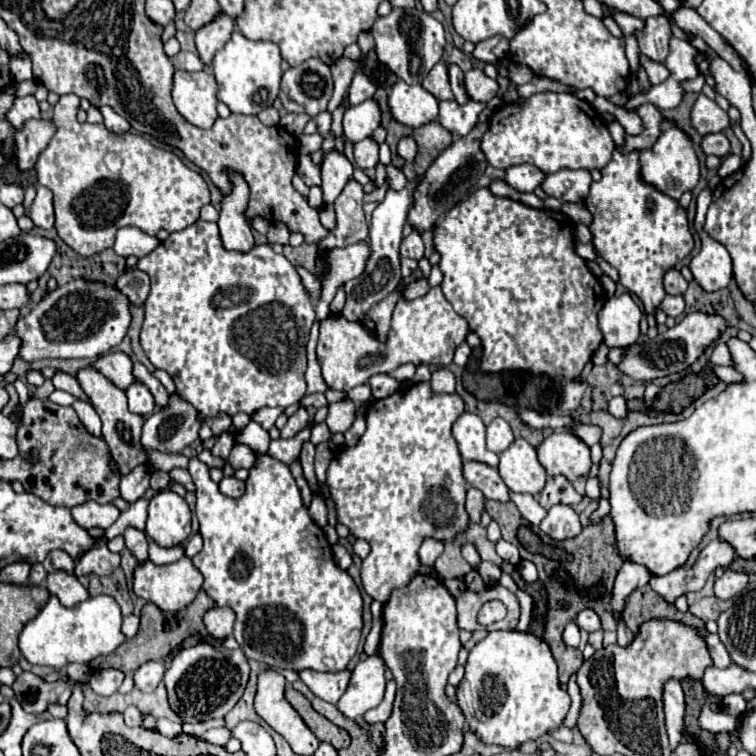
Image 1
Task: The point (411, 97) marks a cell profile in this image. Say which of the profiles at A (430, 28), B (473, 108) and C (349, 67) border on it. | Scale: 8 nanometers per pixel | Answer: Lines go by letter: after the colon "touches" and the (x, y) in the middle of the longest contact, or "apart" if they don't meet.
A: touches (409, 83)
B: touches (437, 110)
C: apart

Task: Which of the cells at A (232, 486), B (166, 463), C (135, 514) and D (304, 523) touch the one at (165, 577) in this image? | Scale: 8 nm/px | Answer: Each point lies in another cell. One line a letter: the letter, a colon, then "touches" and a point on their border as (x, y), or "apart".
A: apart
B: apart
C: apart
D: touches (198, 571)

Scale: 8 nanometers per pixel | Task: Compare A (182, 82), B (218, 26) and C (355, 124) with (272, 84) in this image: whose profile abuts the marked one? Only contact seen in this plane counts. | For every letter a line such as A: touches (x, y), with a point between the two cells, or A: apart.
A: touches (216, 84)
B: touches (221, 47)
C: apart

